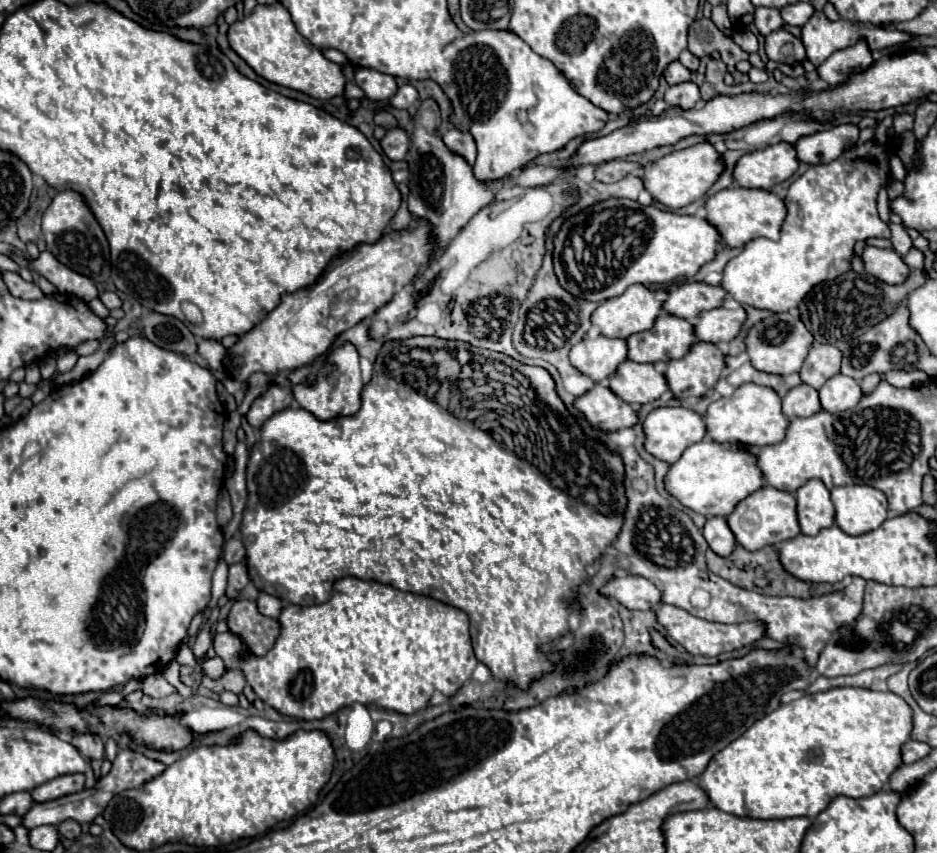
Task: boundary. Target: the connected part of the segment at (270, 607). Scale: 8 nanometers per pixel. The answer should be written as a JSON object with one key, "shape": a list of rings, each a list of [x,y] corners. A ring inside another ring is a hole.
{"shape":[[[262,592],[260,598],[258,598],[256,602],[258,602],[258,610],[260,610],[264,616],[278,618],[278,614],[280,614],[280,610],[282,610],[282,602],[280,602],[280,598],[274,598],[274,596]]]}

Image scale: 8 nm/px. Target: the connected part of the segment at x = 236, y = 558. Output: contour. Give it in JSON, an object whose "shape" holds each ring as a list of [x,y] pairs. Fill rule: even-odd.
{"shape":[[[234,538],[234,540],[228,542],[228,546],[226,546],[222,558],[224,558],[228,564],[234,564],[234,562],[240,562],[244,556],[246,556],[244,542],[242,542],[240,538]]]}

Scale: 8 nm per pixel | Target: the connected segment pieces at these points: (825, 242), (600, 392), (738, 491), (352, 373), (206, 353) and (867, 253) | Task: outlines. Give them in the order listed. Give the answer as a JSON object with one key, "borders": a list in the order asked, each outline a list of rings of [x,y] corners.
{"borders":[[[[868,140],[856,148],[846,150],[840,158],[828,164],[810,166],[798,180],[792,182],[786,194],[786,206],[788,216],[782,224],[780,240],[772,242],[766,238],[754,238],[750,240],[738,256],[734,256],[726,268],[722,278],[722,288],[736,298],[742,304],[750,304],[756,308],[766,308],[776,314],[788,312],[790,308],[798,306],[802,298],[820,282],[826,282],[830,278],[838,278],[838,274],[844,274],[846,270],[852,270],[852,258],[854,258],[854,244],[858,240],[866,238],[890,238],[888,224],[878,216],[876,210],[876,196],[880,188],[886,186],[884,176],[892,176],[890,170],[890,158],[896,154],[894,144],[886,142],[880,144],[878,140]]],[[[596,384],[584,396],[576,398],[576,408],[594,428],[602,430],[622,430],[638,422],[638,412],[602,384]]],[[[704,438],[684,450],[678,462],[670,466],[666,476],[666,490],[678,498],[684,506],[692,508],[694,512],[710,518],[710,516],[730,516],[734,506],[766,486],[766,478],[758,466],[754,466],[754,456],[740,444],[732,442],[714,442]]],[[[346,344],[342,348],[336,348],[328,354],[324,368],[306,384],[294,386],[292,394],[300,402],[304,410],[314,414],[322,422],[330,422],[340,416],[354,416],[362,406],[362,376],[360,376],[360,364],[358,364],[358,352],[352,344]]],[[[198,340],[198,354],[202,358],[206,358],[206,362],[210,364],[212,370],[220,370],[224,366],[224,356],[226,356],[226,348],[220,342],[212,342],[212,340]]],[[[866,246],[862,258],[866,272],[886,284],[902,284],[910,274],[910,268],[902,260],[902,256],[898,256],[894,250]]]]}

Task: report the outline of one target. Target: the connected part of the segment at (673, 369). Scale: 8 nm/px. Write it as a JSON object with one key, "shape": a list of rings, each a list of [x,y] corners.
{"shape":[[[696,342],[684,358],[668,362],[668,388],[676,398],[708,396],[724,368],[726,354],[718,346],[710,342]]]}

